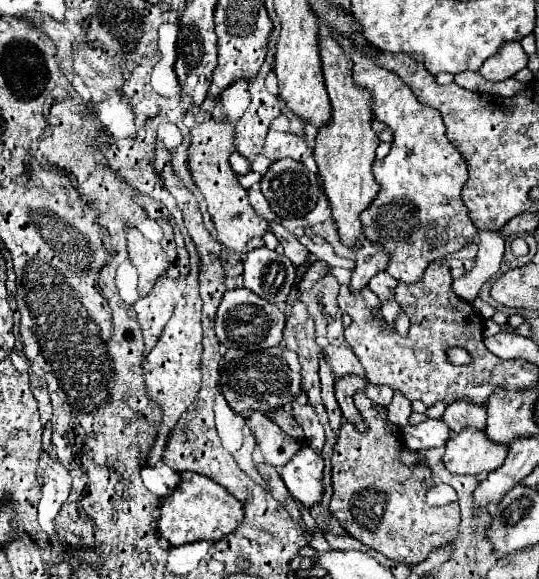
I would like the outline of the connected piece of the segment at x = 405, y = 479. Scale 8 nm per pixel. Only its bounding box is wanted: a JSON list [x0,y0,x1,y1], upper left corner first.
[330,393,460,563]

